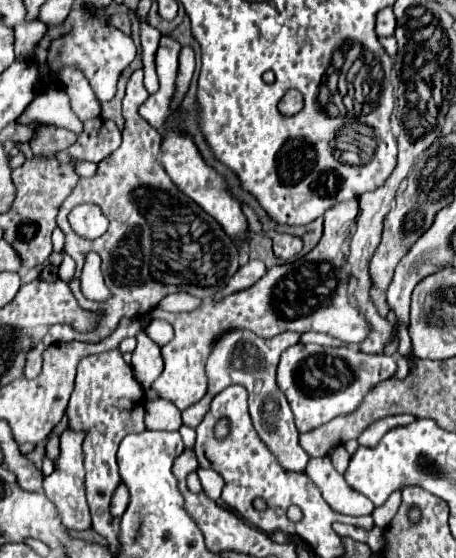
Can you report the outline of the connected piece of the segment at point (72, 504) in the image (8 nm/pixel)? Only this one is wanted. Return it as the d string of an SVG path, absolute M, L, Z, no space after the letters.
M66 428L60 436L60 456L56 462L56 470L44 478L44 494L50 502L56 504L62 522L70 530L88 530L90 528L90 508L86 502L86 488L84 488L84 466L82 466L82 442L86 438L86 432L76 432L72 428Z

